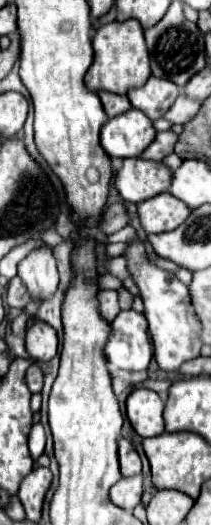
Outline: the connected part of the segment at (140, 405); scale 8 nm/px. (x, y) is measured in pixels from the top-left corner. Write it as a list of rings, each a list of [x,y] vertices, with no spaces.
[[[135,389],[127,397],[127,417],[141,437],[157,437],[163,427],[163,401],[151,389]]]

